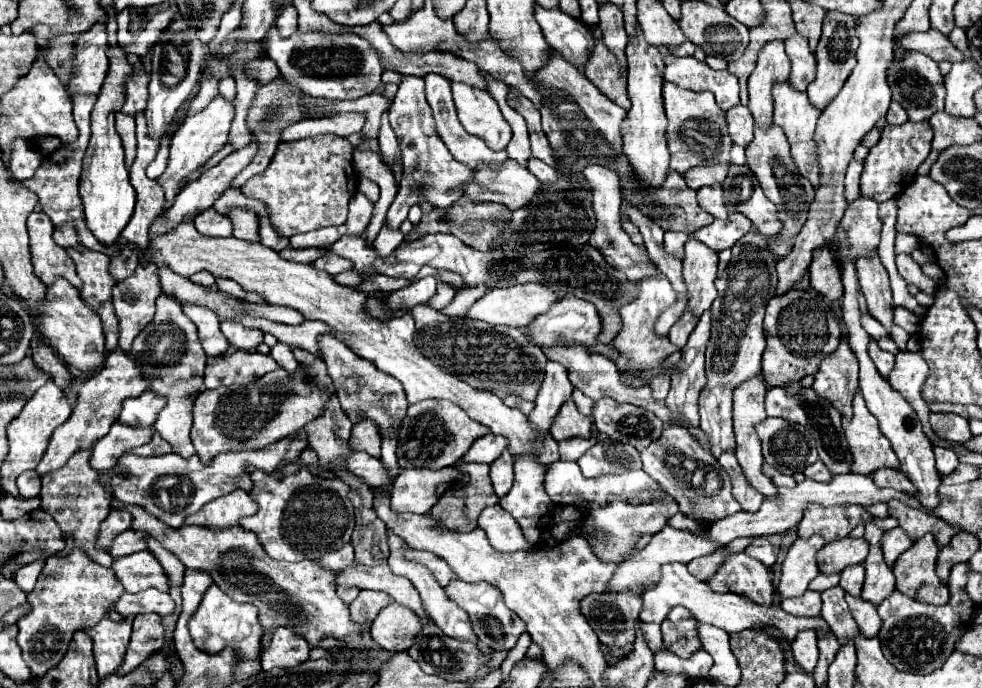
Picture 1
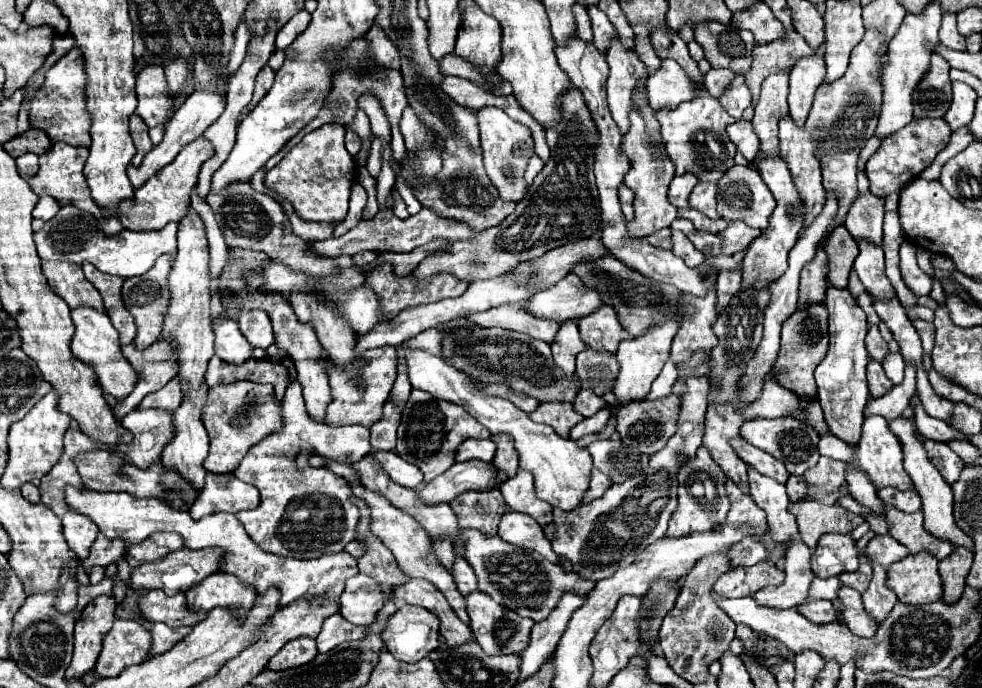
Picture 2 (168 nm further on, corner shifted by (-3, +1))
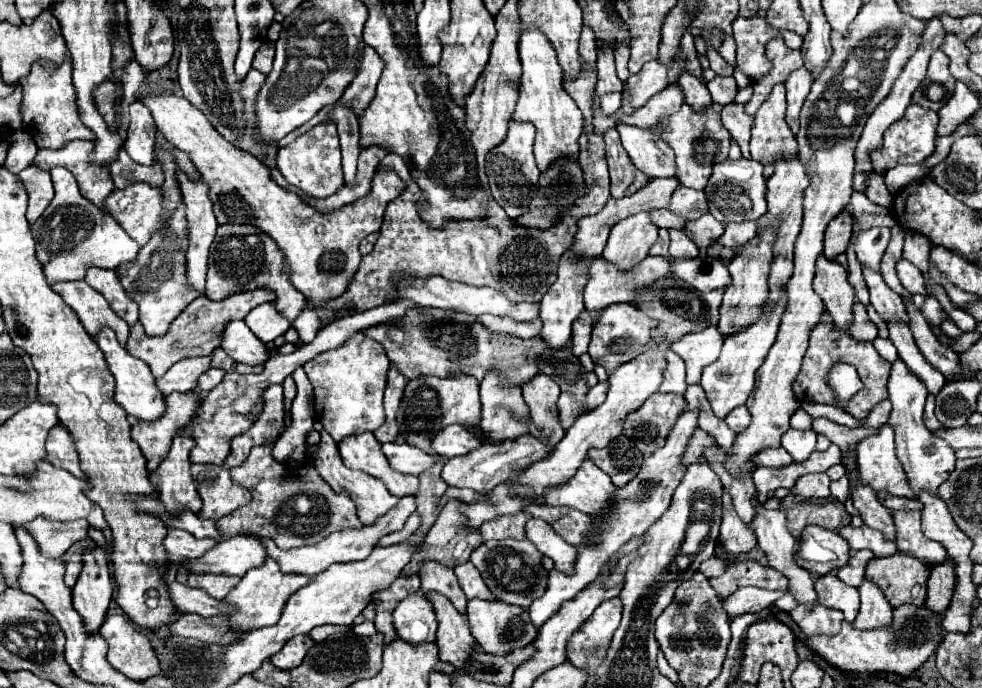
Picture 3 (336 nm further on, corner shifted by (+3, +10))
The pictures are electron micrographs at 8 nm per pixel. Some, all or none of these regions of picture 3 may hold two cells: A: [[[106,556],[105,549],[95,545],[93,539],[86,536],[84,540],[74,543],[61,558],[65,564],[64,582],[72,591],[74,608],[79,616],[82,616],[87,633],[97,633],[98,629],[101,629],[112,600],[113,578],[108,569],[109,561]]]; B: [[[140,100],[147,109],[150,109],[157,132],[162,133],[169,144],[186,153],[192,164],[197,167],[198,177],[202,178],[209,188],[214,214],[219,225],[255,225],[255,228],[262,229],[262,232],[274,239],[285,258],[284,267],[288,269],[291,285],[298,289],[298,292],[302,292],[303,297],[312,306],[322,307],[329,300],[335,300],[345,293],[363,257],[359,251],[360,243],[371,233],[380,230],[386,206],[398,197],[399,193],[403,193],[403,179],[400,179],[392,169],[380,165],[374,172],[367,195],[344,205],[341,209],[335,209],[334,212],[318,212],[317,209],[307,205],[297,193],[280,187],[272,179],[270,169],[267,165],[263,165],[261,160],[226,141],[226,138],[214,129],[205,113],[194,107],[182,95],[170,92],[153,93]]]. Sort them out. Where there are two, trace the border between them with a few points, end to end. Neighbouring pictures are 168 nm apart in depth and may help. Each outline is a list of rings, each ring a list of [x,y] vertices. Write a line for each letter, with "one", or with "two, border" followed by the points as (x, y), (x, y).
A: two, border (95, 545), (87, 547), (82, 552), (81, 569), (71, 589)
B: one

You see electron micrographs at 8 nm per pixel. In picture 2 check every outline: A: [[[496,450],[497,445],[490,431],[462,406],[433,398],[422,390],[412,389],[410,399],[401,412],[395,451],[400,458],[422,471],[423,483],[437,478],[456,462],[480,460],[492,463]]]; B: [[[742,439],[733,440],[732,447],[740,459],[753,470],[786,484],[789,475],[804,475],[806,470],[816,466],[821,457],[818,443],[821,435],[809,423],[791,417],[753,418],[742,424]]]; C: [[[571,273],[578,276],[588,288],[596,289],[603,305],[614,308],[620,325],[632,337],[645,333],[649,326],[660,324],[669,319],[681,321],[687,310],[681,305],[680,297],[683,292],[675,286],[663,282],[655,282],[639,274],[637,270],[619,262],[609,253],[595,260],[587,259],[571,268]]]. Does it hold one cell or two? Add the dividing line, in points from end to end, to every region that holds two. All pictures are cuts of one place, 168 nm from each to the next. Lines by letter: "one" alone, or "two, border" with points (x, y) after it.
A: two, border (490, 438), (470, 437), (466, 439), (455, 451), (456, 461)
B: two, border (742, 439), (773, 455), (783, 464), (788, 475)
C: one

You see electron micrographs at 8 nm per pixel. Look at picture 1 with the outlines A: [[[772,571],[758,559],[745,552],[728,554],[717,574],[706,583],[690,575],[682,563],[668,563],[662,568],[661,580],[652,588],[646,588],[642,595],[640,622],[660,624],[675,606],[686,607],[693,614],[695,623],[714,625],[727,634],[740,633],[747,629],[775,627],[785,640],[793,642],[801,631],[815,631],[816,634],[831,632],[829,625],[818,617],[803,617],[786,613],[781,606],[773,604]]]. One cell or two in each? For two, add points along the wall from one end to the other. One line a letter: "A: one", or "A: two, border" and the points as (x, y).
A: two, border (708, 582), (709, 586), (717, 592), (734, 592), (748, 596), (758, 604), (771, 606)

